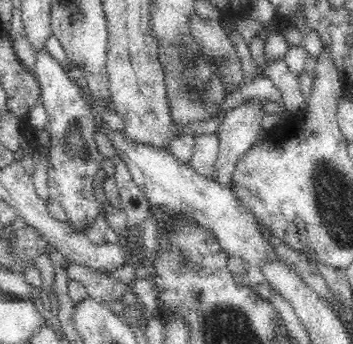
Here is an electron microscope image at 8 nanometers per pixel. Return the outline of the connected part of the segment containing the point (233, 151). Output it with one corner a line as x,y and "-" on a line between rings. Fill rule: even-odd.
248,101
221,117
220,126
214,132
218,138
218,156
214,164
216,173
209,178
211,182
224,188
232,187
236,165
244,153
258,142
259,132
266,119
262,109

